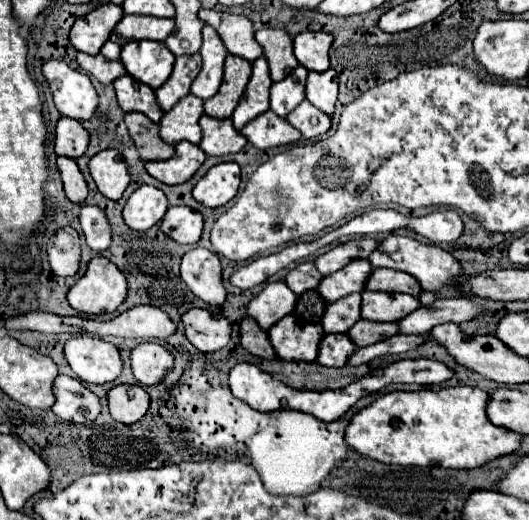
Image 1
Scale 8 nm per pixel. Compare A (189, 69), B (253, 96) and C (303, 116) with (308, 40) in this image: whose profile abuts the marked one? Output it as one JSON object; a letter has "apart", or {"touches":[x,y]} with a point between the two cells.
{"A":"apart","B":"apart","C":"apart"}

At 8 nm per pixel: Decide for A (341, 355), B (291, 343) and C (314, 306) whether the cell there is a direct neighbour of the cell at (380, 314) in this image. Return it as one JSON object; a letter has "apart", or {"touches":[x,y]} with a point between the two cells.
{"A":"apart","B":"apart","C":"apart"}

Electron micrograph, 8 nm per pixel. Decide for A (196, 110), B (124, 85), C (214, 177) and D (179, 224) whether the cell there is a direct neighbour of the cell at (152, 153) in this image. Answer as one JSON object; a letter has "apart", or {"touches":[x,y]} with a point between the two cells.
{"A":{"touches":[162,138]},"B":{"touches":[143,114]},"C":"apart","D":"apart"}

